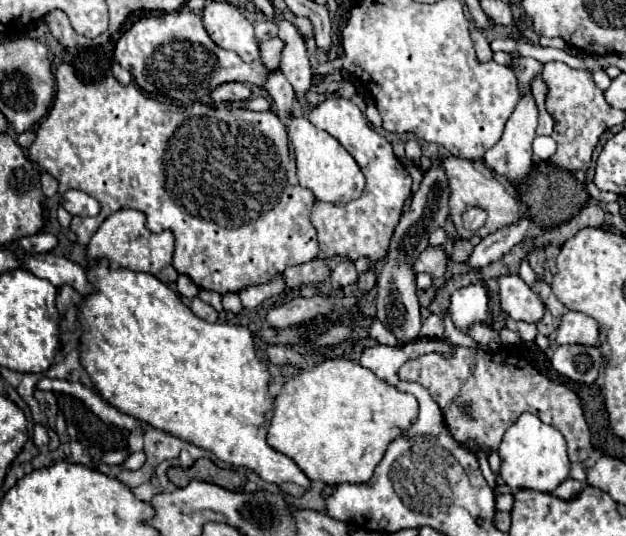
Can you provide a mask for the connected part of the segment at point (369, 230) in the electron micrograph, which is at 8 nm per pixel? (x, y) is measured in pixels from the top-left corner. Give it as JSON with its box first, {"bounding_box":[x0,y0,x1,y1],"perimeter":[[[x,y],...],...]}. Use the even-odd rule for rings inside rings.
{"bounding_box":[308,95,412,263],"perimeter":[[[328,95],[322,103],[314,105],[308,111],[308,121],[314,127],[336,137],[340,145],[356,159],[356,163],[366,175],[366,189],[356,201],[350,201],[346,205],[328,205],[324,201],[314,201],[310,217],[318,231],[320,251],[324,257],[344,255],[352,261],[366,255],[372,259],[372,263],[376,263],[388,251],[390,237],[400,221],[402,205],[410,197],[412,177],[396,159],[392,145],[386,141],[386,137],[382,137],[368,125],[366,115],[350,99]]]}

